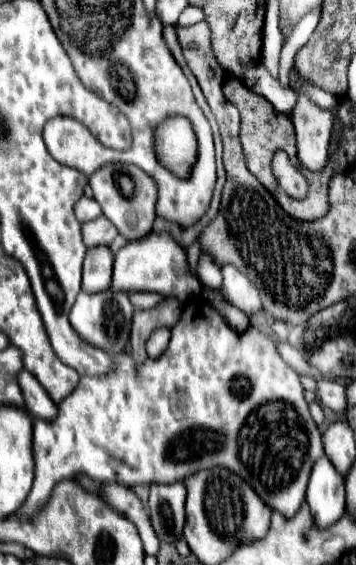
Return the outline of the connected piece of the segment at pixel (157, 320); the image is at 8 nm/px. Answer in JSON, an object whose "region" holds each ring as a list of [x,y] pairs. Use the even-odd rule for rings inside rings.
{"region":[[[168,296],[160,306],[150,308],[150,310],[136,310],[134,320],[132,320],[132,334],[130,334],[130,344],[132,344],[132,358],[140,366],[144,360],[148,360],[146,354],[146,340],[150,334],[158,328],[172,328],[182,314],[182,304],[174,298]]]}

